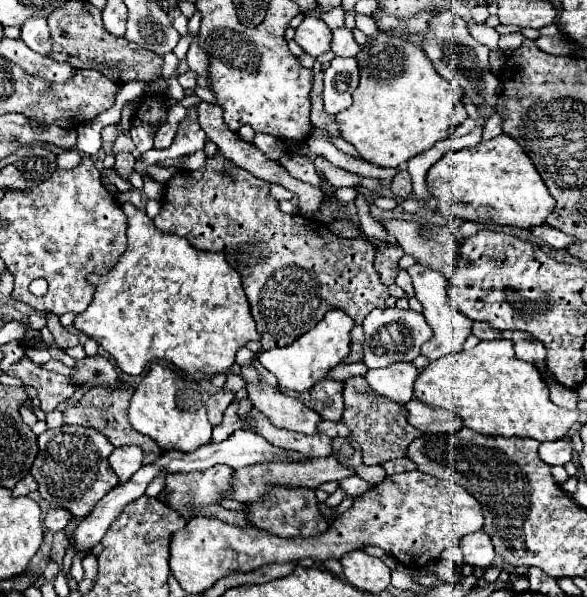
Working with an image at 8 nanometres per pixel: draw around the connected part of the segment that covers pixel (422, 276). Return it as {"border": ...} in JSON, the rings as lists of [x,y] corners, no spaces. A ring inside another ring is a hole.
{"border":[[[421,263],[411,265],[407,269],[407,273],[411,275],[411,281],[413,281],[413,287],[415,287],[415,297],[423,305],[423,315],[429,321],[429,325],[433,327],[433,337],[431,337],[429,343],[425,343],[425,349],[421,349],[421,353],[425,357],[429,357],[431,361],[435,361],[435,359],[445,357],[449,353],[461,351],[465,339],[471,333],[473,321],[469,317],[465,317],[461,311],[457,311],[455,305],[449,305],[447,291],[445,291],[445,283],[447,283],[445,275],[441,271],[437,271],[437,269],[431,269],[429,265],[421,265]]]}

